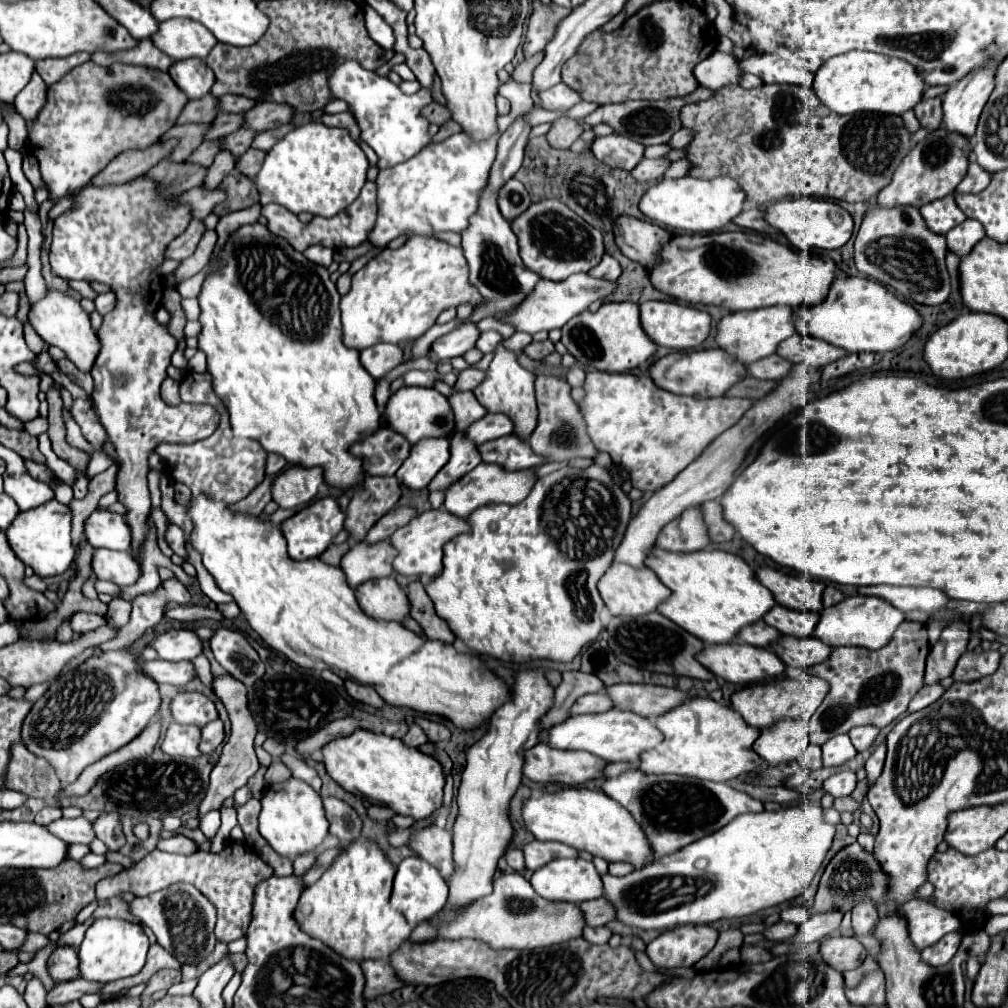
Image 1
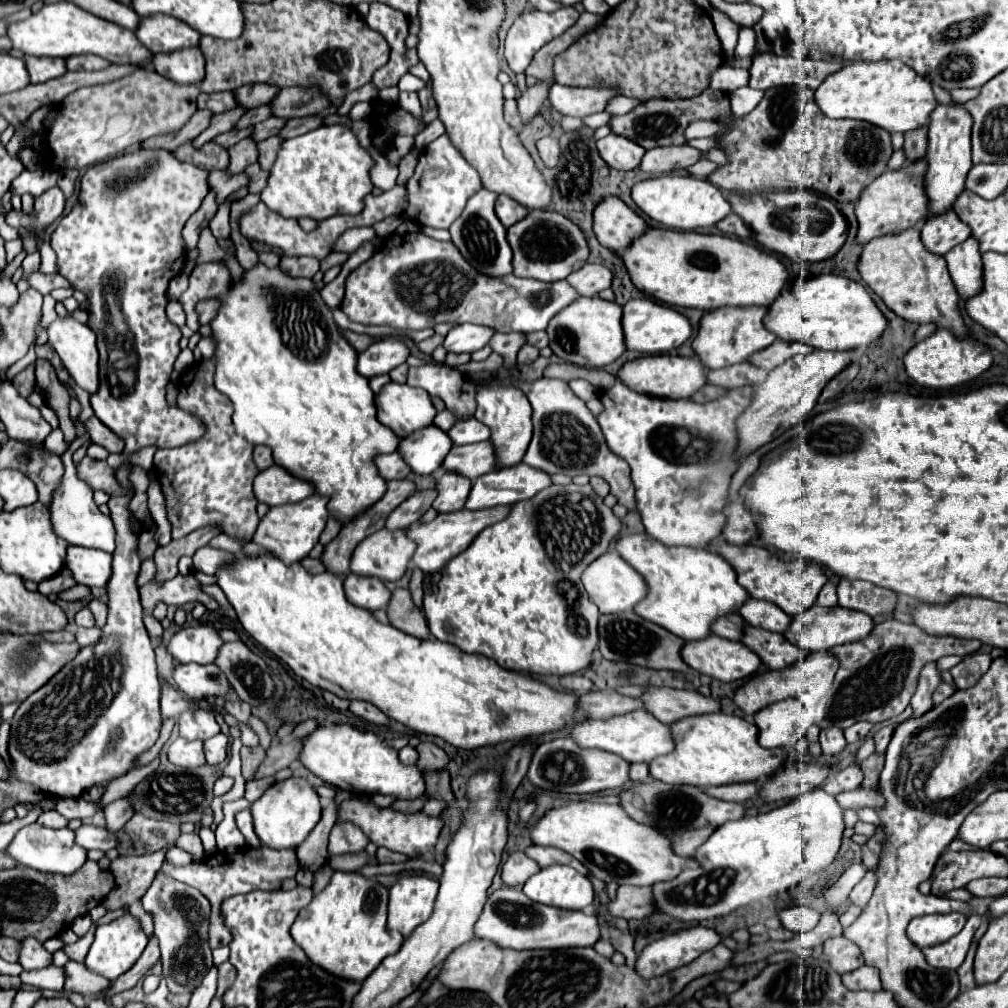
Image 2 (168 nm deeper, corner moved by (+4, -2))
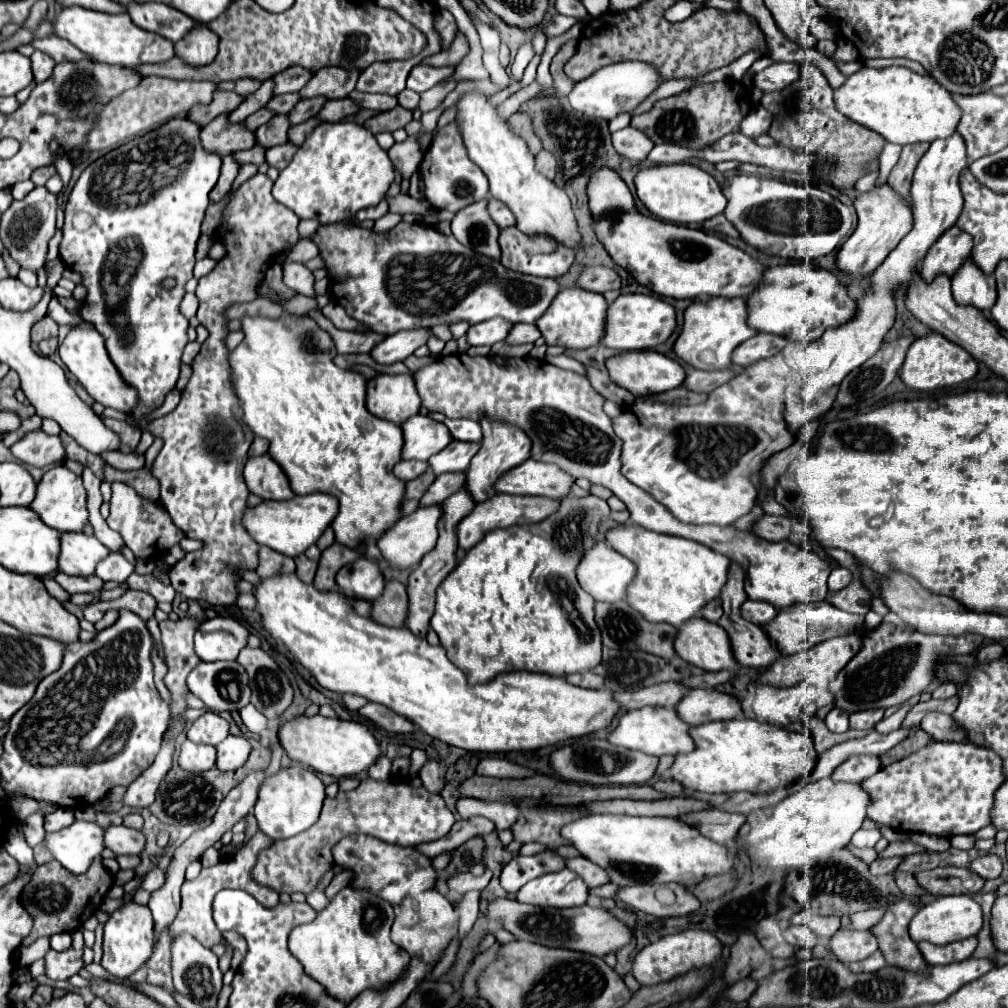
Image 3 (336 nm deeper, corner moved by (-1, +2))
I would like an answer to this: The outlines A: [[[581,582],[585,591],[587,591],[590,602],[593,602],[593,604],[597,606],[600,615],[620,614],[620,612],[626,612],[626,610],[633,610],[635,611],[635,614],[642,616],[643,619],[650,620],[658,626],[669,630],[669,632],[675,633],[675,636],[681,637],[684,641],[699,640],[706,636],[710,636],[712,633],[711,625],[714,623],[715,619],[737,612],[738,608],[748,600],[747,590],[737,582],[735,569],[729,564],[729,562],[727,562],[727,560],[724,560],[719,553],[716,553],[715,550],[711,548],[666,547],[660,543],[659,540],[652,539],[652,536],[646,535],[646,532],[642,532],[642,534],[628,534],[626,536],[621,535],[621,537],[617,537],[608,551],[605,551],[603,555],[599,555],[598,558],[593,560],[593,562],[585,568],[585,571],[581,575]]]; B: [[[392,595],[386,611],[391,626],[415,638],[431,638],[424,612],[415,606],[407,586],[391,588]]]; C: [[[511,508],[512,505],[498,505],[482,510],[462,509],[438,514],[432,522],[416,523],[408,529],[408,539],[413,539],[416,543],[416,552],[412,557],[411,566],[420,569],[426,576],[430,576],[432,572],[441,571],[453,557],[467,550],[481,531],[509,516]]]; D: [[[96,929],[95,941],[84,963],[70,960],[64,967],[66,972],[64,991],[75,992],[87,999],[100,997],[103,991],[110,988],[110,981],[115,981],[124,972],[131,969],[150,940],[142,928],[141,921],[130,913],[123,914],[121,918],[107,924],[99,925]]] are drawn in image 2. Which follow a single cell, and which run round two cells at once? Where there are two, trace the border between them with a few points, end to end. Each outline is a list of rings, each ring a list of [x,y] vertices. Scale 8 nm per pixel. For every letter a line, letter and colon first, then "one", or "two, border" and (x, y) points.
A: two, border (612, 546), (640, 575), (646, 584), (646, 594), (633, 609)
B: one
C: one
D: two, border (84, 962), (90, 969), (110, 980)

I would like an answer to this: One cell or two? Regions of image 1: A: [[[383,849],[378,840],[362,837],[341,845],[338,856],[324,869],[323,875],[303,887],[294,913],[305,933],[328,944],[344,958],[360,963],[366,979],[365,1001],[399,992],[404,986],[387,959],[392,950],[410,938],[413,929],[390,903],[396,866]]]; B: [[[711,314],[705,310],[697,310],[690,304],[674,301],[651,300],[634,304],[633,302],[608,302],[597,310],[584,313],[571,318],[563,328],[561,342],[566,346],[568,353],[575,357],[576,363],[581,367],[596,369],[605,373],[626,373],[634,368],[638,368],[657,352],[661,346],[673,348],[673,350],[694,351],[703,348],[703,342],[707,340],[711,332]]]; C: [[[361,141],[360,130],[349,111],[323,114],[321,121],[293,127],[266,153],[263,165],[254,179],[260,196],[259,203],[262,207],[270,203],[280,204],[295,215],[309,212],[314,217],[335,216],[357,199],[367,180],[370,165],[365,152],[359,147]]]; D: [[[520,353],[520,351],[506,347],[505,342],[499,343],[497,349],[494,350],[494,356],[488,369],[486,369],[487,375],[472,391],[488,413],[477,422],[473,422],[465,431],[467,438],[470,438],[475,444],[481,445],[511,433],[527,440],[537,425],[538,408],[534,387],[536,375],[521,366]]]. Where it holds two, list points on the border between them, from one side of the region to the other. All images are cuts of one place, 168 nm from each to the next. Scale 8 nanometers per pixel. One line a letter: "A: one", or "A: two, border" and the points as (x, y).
A: two, border (386, 960), (364, 958), (359, 962)
B: two, border (639, 304), (640, 325), (659, 346)
C: two, border (320, 121), (326, 125), (344, 128), (358, 143)
D: two, border (488, 413), (504, 413), (512, 422), (514, 432)

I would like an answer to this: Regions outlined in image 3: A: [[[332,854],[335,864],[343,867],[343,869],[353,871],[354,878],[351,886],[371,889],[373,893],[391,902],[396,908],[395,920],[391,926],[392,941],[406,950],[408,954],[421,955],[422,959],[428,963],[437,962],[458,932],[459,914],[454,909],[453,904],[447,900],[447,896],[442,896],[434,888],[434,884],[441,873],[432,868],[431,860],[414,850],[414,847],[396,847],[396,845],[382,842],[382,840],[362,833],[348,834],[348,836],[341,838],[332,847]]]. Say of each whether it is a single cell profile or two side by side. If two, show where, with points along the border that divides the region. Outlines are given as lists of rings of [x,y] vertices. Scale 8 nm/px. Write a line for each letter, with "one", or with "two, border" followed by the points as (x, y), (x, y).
A: two, border (433, 887), (415, 890), (408, 894), (396, 907)

